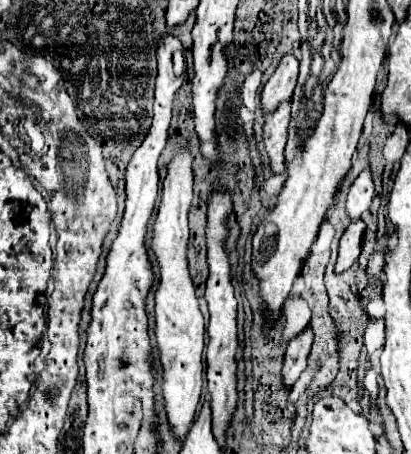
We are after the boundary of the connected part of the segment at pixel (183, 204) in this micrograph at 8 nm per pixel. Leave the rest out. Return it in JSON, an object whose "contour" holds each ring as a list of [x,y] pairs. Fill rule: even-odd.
{"contour":[[[188,146],[178,150],[168,164],[168,174],[162,184],[162,200],[150,238],[150,248],[160,262],[160,282],[156,290],[156,340],[160,362],[164,366],[164,400],[168,420],[174,426],[174,436],[184,438],[202,392],[202,350],[204,350],[204,318],[198,308],[196,290],[188,274],[188,210],[192,202],[192,156]]]}

